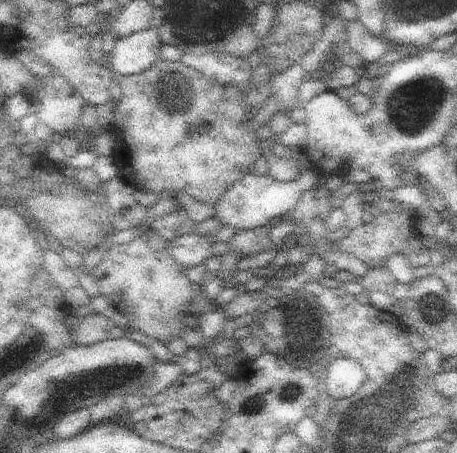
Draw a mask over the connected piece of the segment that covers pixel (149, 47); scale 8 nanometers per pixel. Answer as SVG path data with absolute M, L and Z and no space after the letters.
M154 28L114 38L114 48L110 52L110 68L114 76L120 80L144 72L160 58L160 46L162 42Z

